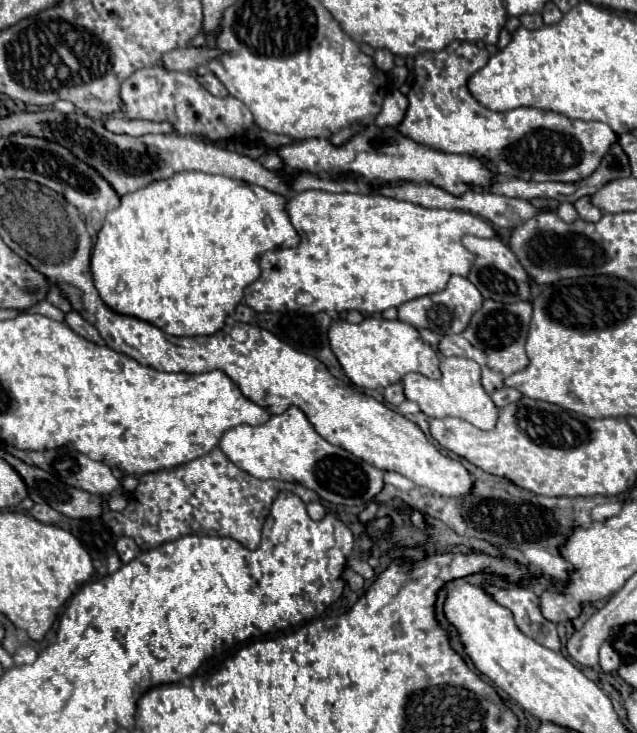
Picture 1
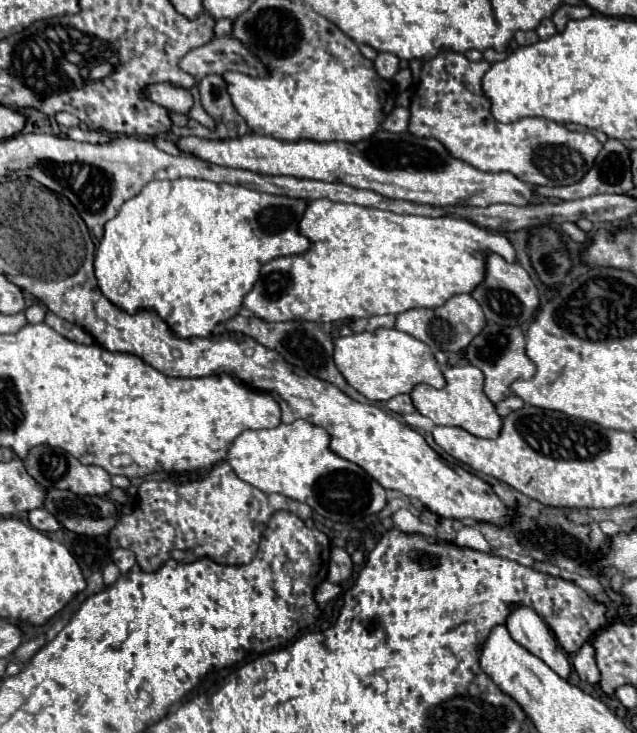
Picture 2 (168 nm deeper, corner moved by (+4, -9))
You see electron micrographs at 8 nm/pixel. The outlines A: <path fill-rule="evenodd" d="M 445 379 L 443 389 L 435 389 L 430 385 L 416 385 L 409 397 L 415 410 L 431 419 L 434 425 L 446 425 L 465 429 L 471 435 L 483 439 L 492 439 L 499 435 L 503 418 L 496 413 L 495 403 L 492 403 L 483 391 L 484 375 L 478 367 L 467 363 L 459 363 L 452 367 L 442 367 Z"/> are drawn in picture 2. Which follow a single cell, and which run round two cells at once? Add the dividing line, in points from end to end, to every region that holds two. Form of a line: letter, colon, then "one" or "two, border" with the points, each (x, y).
A: one

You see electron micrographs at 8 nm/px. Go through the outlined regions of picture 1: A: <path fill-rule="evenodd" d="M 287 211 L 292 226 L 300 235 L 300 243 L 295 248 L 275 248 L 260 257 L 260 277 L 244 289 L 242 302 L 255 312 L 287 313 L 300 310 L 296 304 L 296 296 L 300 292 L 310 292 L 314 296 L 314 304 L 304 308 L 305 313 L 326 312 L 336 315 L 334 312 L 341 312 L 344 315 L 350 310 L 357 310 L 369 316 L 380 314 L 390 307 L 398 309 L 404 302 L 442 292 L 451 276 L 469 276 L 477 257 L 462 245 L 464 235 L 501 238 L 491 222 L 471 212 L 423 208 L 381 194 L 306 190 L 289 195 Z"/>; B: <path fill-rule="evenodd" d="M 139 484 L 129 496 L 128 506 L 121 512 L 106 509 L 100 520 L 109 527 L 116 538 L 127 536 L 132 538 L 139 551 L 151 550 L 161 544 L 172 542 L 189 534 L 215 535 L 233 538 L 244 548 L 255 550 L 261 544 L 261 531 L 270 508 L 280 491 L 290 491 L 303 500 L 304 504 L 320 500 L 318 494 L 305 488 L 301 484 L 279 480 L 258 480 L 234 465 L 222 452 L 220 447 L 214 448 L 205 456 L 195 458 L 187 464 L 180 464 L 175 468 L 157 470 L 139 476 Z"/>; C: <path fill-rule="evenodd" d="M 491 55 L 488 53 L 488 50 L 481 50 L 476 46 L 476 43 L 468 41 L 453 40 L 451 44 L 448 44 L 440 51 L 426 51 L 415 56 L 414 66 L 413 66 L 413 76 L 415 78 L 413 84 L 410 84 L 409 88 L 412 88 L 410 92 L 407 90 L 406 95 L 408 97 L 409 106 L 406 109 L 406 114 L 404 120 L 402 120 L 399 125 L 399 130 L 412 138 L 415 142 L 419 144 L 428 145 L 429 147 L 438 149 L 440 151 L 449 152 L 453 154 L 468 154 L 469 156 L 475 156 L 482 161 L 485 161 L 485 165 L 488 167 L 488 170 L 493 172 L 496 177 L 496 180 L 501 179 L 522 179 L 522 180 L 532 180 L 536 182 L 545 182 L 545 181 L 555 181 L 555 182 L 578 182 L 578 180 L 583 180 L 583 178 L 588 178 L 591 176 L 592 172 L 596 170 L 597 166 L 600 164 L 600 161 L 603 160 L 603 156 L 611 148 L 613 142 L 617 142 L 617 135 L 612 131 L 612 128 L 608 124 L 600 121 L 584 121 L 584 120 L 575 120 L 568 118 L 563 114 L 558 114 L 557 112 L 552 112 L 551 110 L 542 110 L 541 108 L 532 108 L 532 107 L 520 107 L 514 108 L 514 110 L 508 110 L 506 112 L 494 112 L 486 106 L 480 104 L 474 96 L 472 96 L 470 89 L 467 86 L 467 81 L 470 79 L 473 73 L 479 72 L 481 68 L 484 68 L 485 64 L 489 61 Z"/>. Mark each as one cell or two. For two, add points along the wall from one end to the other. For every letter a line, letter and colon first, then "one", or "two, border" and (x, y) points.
A: one
B: one
C: one

